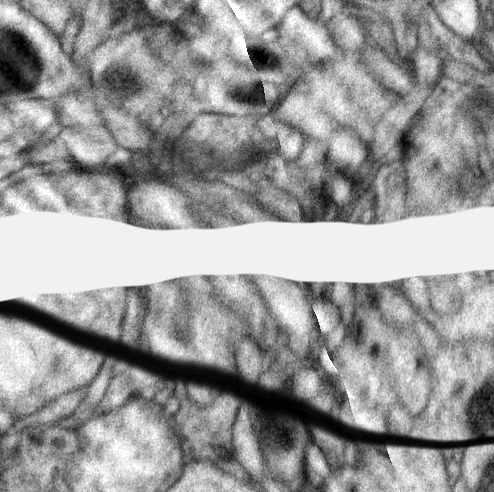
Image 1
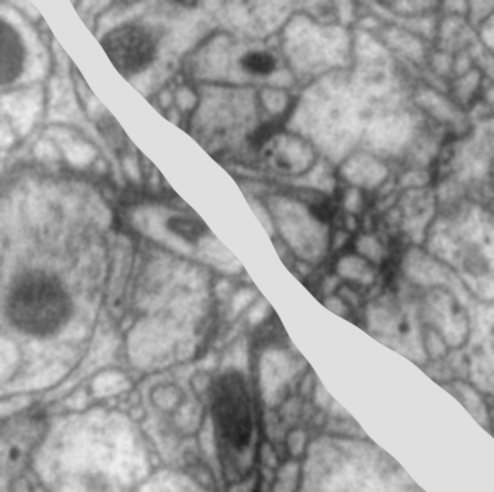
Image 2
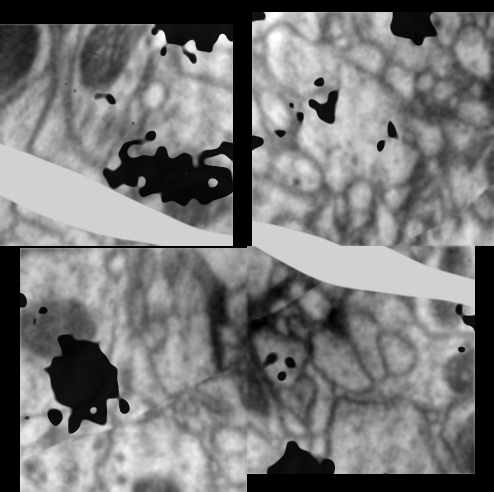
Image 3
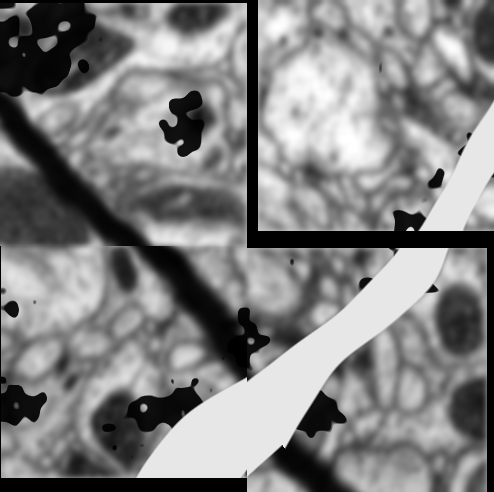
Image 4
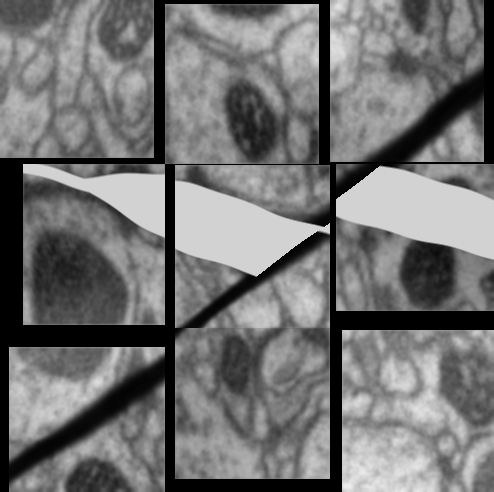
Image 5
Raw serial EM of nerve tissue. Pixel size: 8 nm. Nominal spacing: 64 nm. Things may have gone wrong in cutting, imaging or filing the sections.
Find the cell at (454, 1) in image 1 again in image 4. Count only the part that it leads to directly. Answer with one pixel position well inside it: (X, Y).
(454, 51)

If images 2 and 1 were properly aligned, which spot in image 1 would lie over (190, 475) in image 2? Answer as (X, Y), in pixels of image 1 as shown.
(223, 471)

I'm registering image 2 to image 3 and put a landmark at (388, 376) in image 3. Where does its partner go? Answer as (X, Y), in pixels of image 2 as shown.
(440, 349)

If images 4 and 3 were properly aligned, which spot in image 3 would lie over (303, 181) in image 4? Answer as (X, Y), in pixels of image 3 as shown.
(341, 202)

